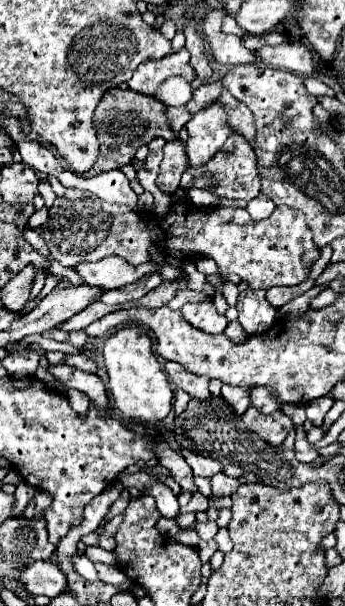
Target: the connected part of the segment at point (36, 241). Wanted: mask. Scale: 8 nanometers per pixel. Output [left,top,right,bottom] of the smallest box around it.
[23,229,49,257]

